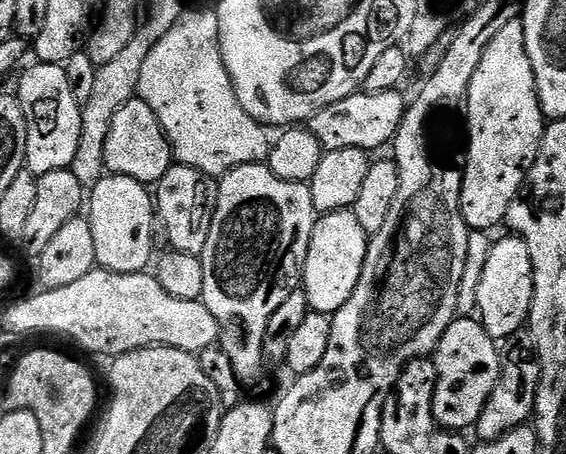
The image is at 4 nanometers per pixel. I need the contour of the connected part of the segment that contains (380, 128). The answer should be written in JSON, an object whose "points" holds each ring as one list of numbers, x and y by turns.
{"points":[[395,90,377,95,347,95,344,100,331,103,312,116,310,130,318,137,325,151,361,147,366,152,375,152,375,147,380,147,383,143,391,144,396,138,396,131,400,128,406,110,406,99,400,94,399,90]]}

